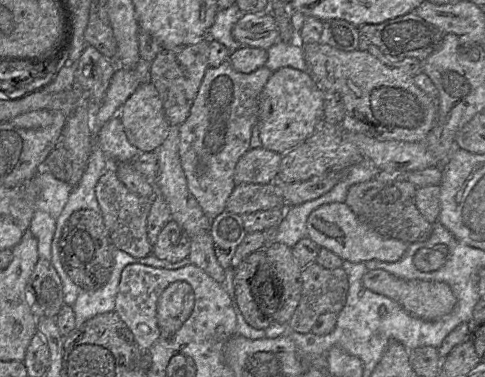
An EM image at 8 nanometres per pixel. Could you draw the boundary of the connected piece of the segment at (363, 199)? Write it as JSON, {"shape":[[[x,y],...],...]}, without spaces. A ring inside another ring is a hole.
{"shape":[[[374,178],[352,185],[348,189],[345,204],[360,221],[384,236],[406,243],[424,242],[430,238],[433,224],[423,217],[416,206],[417,189],[407,180],[382,182]]]}

